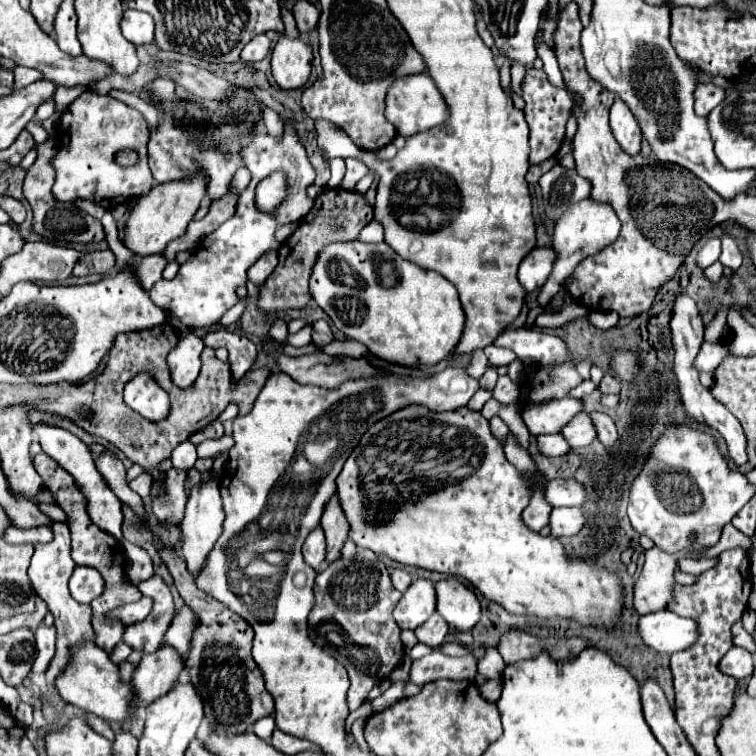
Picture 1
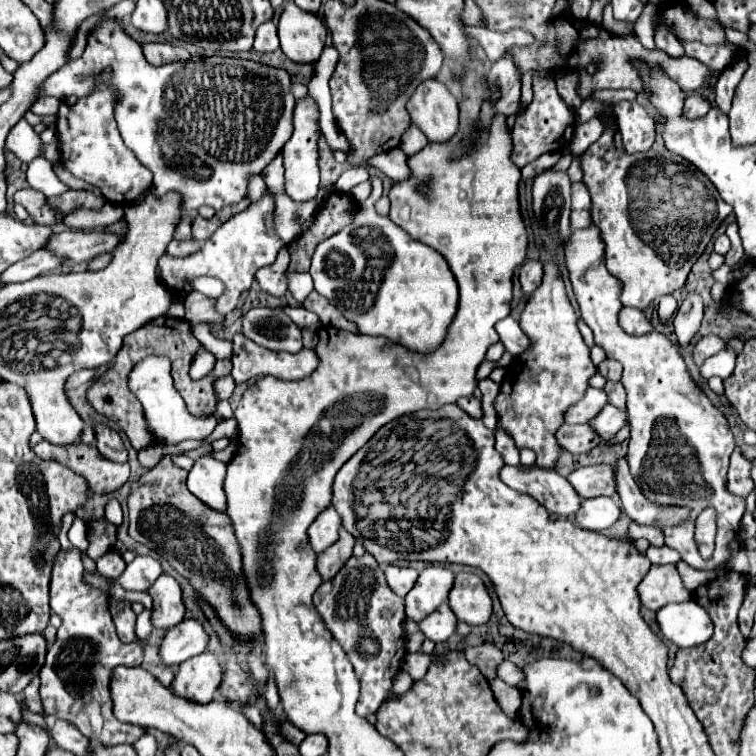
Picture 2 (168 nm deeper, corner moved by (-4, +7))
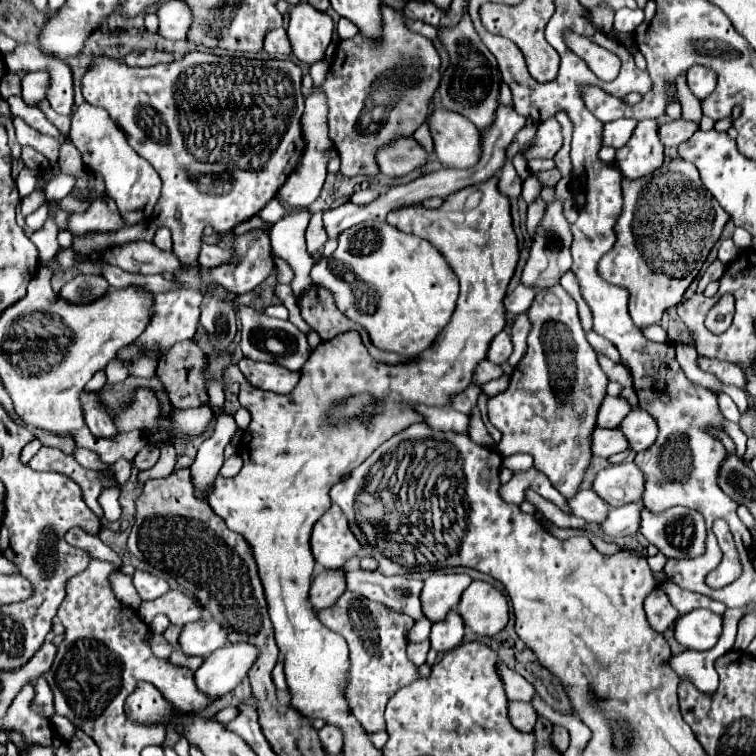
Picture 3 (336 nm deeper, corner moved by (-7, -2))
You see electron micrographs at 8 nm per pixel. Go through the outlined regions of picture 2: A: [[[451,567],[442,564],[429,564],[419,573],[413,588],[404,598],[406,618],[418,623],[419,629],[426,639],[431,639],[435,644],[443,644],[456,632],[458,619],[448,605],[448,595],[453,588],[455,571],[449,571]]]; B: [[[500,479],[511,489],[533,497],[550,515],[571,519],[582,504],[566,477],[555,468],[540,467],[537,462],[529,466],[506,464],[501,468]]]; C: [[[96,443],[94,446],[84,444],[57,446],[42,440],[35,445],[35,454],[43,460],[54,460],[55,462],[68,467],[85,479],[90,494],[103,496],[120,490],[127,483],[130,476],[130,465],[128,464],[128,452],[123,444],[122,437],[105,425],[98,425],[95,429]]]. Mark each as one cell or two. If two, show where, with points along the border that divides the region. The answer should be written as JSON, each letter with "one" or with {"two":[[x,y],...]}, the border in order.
{"A":{"two":[[446,601],[432,611],[418,623]]},"B":"one","C":{"two":[[95,445],[96,450],[105,458],[127,464]]}}

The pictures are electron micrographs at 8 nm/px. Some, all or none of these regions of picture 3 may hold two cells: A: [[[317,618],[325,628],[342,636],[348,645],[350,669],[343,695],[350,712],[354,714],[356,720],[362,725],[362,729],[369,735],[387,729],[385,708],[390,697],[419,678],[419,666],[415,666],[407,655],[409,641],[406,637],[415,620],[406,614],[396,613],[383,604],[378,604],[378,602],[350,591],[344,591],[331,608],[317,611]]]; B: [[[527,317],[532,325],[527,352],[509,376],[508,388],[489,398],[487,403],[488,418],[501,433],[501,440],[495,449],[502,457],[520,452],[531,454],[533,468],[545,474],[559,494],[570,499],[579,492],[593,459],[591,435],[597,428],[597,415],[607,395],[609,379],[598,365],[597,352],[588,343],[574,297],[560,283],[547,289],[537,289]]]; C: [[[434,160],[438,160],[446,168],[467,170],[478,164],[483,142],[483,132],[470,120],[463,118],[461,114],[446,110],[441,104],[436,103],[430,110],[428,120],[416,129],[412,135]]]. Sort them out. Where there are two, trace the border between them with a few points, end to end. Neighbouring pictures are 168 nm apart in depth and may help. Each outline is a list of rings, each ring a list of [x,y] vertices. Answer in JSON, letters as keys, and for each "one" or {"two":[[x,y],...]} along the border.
{"A":"one","B":"one","C":{"two":[[428,120],[431,137],[433,153]]}}

